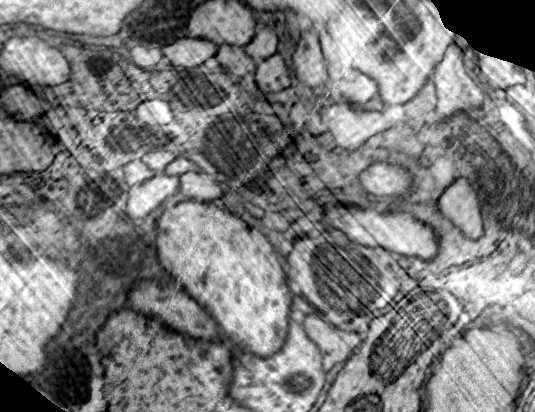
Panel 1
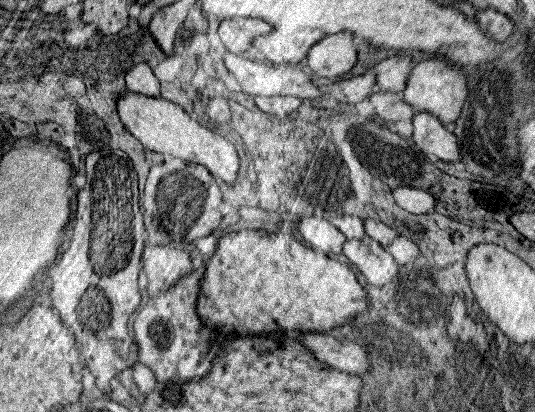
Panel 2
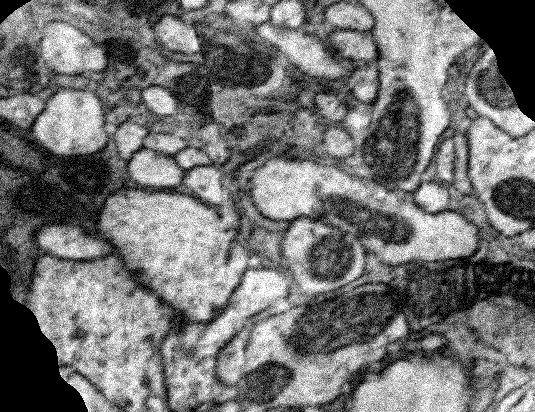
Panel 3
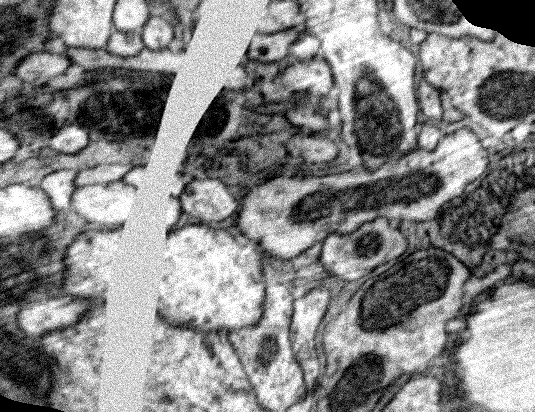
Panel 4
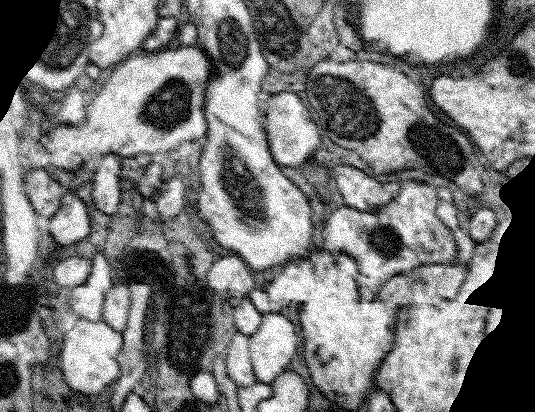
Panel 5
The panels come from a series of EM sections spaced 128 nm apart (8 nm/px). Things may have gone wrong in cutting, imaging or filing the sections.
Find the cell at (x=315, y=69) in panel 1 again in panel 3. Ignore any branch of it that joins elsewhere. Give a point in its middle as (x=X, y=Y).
(x=346, y=15)

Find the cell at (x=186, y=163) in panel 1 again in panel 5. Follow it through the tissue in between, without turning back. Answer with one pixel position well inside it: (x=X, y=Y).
(x=248, y=319)

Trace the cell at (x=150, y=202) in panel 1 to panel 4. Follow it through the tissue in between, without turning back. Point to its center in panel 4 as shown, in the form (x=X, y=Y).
(x=114, y=205)

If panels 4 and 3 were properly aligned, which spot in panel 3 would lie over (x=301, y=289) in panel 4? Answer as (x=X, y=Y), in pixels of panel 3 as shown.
(x=253, y=260)

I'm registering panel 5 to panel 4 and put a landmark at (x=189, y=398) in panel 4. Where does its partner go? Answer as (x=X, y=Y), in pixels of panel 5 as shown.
(x=460, y=322)

